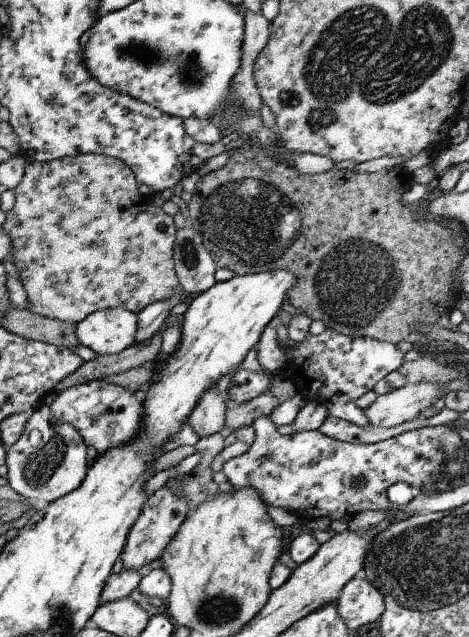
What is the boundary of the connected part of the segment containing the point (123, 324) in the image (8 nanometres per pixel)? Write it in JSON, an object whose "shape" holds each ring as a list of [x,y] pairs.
{"shape":[[[106,308],[89,313],[76,325],[77,343],[97,355],[120,353],[133,344],[136,314],[122,308]]]}

